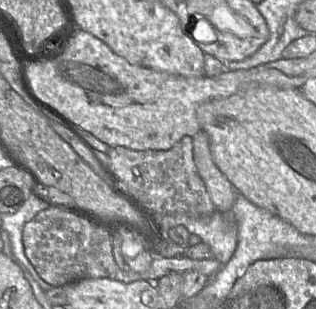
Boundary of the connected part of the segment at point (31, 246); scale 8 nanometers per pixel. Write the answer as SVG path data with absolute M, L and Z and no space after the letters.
M48 207L40 211L23 228L24 251L39 276L53 287L65 286L86 278L109 278L118 271L112 250L112 235L103 226L95 226L84 218L58 208Z

